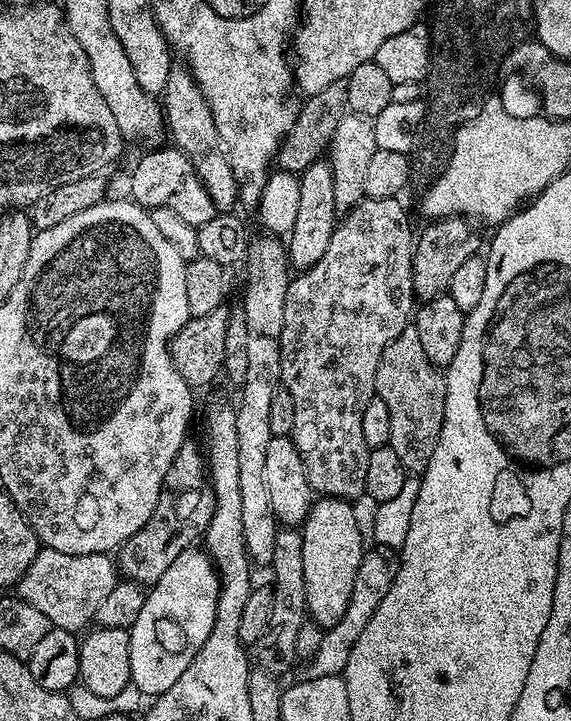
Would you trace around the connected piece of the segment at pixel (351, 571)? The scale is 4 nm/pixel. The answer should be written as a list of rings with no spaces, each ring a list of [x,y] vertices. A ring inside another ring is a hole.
[[[333,496],[317,499],[308,508],[308,517],[302,525],[302,574],[306,574],[307,615],[327,630],[339,622],[350,603],[358,564],[366,551],[360,520],[351,503]]]

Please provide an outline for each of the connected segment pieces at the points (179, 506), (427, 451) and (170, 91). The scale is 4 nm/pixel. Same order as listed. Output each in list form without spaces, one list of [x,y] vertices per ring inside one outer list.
[[[185,442],[178,450],[164,479],[164,489],[160,492],[158,506],[150,522],[146,522],[138,534],[134,534],[118,549],[118,572],[125,581],[137,586],[156,584],[158,578],[166,574],[166,566],[170,566],[178,554],[193,547],[208,528],[214,507],[212,486],[206,471],[205,453],[199,443],[192,443]]]
[[[409,322],[382,350],[382,358],[378,358],[376,371],[376,396],[386,402],[386,410],[390,413],[390,438],[387,447],[398,454],[398,462],[402,462],[405,470],[412,474],[423,473],[430,462],[430,454],[434,454],[434,446],[438,446],[438,434],[442,434],[442,422],[446,410],[445,373],[426,358],[422,351],[422,341],[418,338],[415,323]]]
[[[173,66],[170,70],[170,78],[166,78],[166,86],[162,93],[162,107],[170,140],[172,136],[171,143],[179,148],[182,154],[186,154],[186,158],[190,158],[190,166],[194,166],[202,186],[206,186],[206,194],[210,194],[210,202],[216,207],[217,213],[231,213],[235,209],[232,207],[237,207],[238,204],[234,170],[230,170],[230,162],[220,144],[210,106],[187,67]]]

